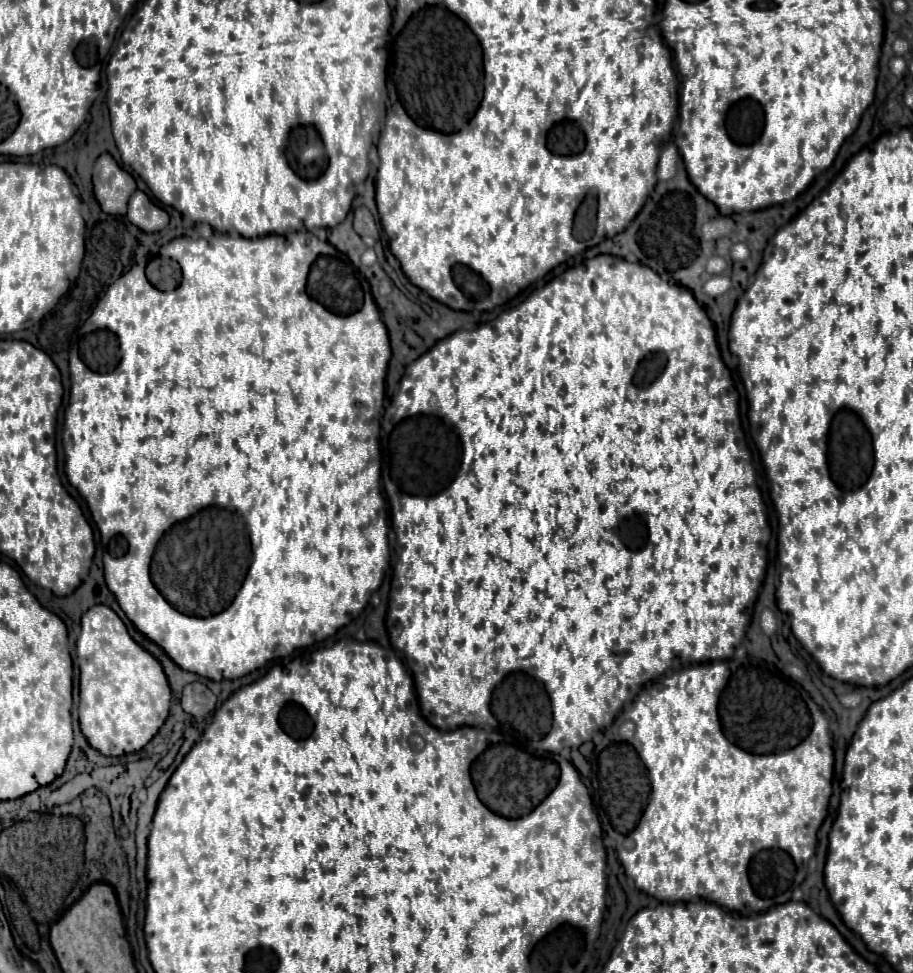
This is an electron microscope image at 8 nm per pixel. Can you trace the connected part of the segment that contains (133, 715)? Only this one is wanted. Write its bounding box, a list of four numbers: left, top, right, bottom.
[76,605,170,757]

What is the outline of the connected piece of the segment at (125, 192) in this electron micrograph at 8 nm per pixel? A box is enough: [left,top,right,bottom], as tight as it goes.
[92,153,136,215]

